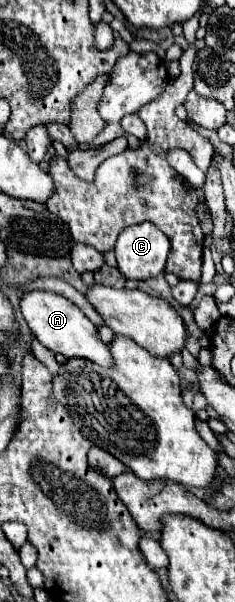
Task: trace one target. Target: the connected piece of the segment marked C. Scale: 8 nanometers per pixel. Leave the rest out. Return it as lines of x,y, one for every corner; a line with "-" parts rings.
149,221
127,227
115,245
117,265
125,279
145,281
165,269
169,239

